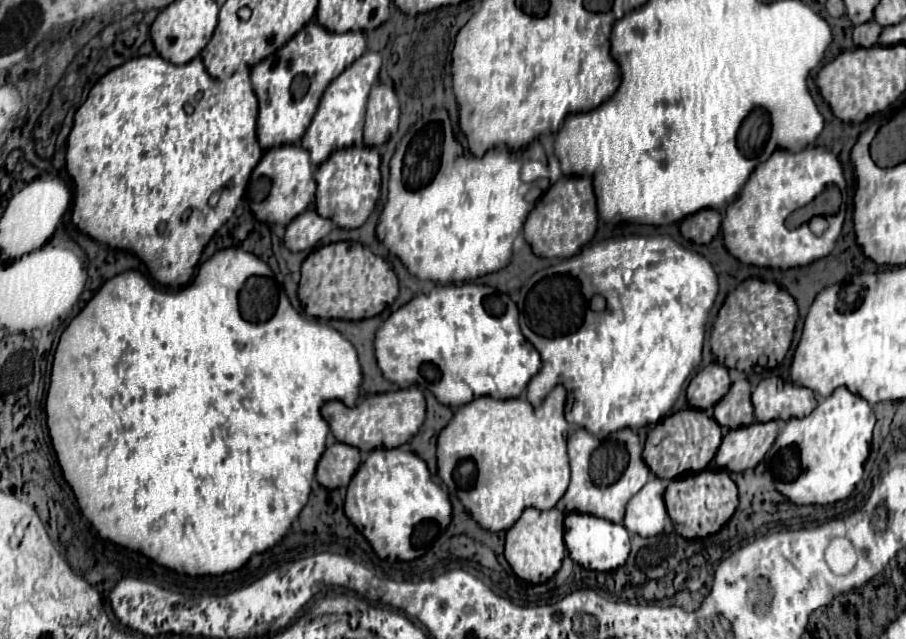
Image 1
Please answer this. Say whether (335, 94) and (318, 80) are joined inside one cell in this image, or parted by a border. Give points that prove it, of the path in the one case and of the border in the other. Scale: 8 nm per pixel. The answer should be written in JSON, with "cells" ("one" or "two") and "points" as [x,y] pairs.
{"cells":"two","points":[[300,143],[316,114],[319,102],[328,85],[340,73],[343,73],[352,65],[354,61],[357,61],[364,53],[367,53],[368,49]]}

